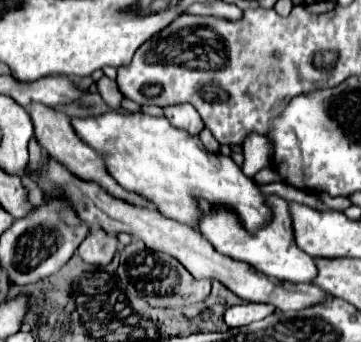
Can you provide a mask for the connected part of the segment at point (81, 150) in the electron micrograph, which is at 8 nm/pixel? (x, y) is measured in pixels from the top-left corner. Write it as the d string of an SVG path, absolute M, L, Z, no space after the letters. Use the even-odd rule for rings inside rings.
M34 103L32 107L26 107L26 111L28 111L28 115L30 115L32 123L34 123L34 137L36 137L36 141L40 143L40 147L42 147L48 155L52 155L56 161L60 161L70 173L74 173L76 177L86 179L86 181L96 181L100 187L104 187L110 195L114 195L114 197L118 197L118 199L124 199L124 201L134 203L134 205L150 207L150 203L148 203L146 199L142 199L142 197L136 195L136 193L124 191L124 189L108 175L108 171L106 171L106 167L104 167L104 159L102 159L94 149L90 149L86 143L82 143L82 141L78 139L78 135L74 133L74 129L72 129L72 125L70 125L70 117L68 117L66 113L56 111L56 109L50 109L50 107L44 107L44 105L40 105L40 103Z

